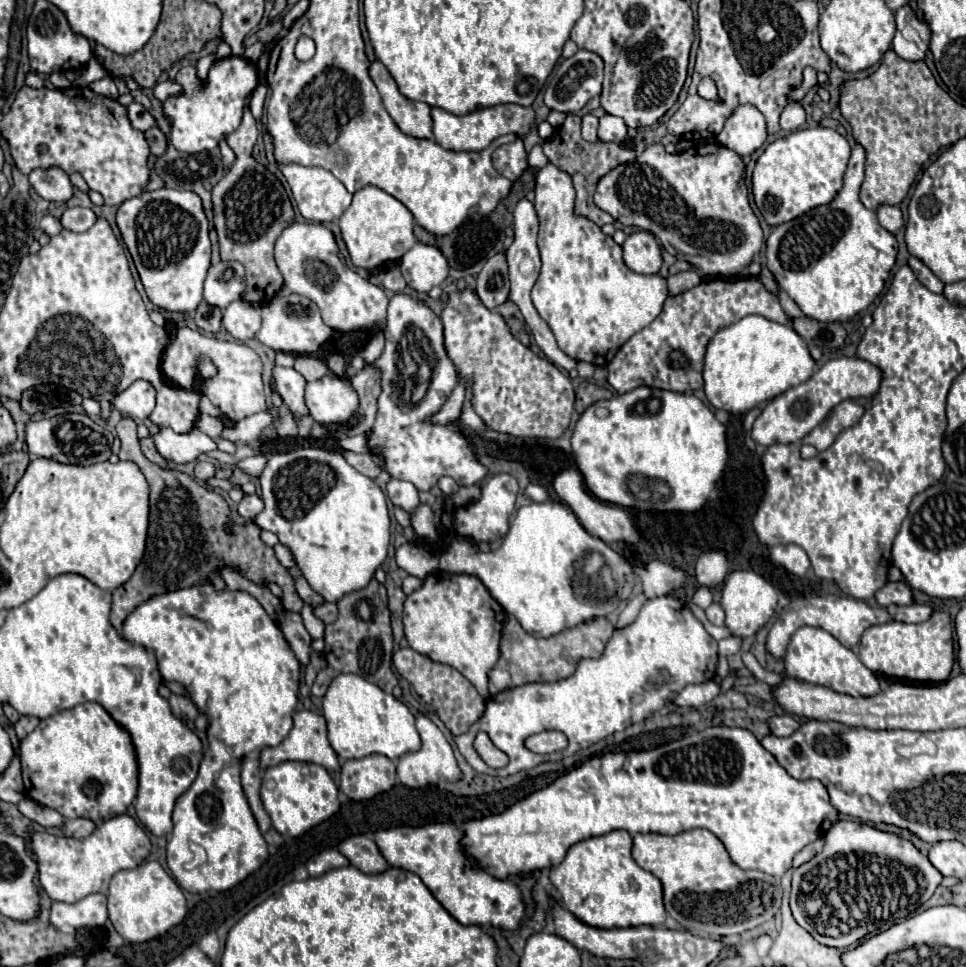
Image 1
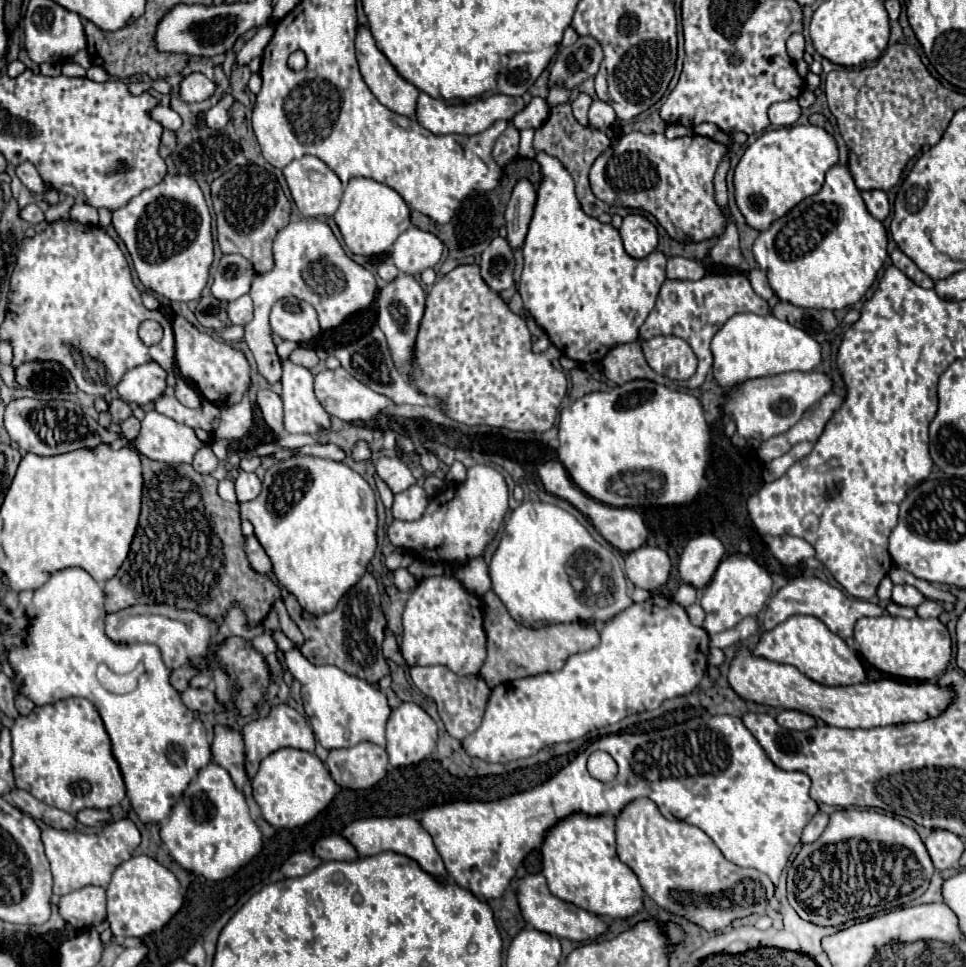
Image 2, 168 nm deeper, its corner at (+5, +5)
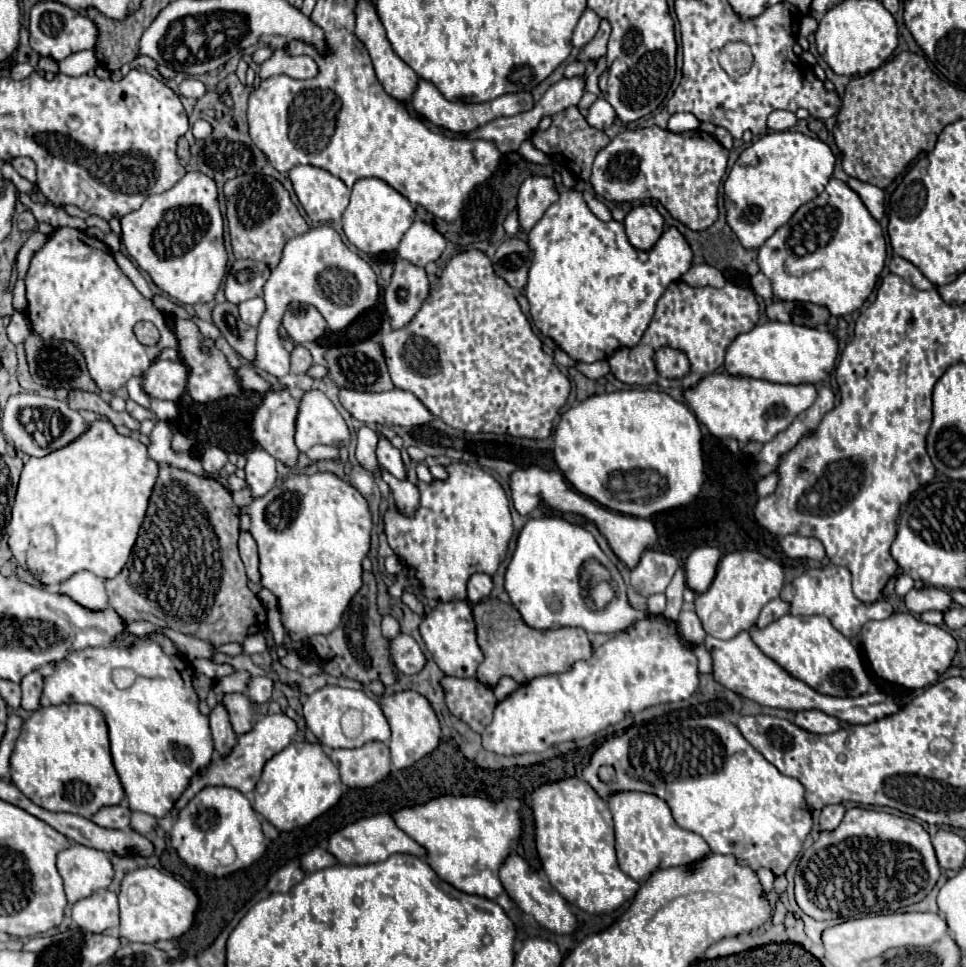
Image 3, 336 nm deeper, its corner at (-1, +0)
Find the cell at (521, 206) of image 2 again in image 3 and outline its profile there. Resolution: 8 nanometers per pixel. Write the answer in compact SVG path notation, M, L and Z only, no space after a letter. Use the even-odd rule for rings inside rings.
M531 176L527 178L517 194L517 210L519 210L519 224L521 230L529 232L533 224L545 214L545 210L557 202L559 192L555 188L553 178L547 176Z

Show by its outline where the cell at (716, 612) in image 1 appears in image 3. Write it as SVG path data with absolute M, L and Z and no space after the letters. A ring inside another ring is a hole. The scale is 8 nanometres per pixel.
M681 612L677 618L677 628L679 634L691 644L701 644L705 640L705 630L701 628L701 622L697 620L695 612Z

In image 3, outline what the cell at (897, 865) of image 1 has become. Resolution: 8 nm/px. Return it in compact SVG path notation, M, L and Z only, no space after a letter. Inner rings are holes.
M855 806L845 812L845 818L835 830L821 832L819 840L815 840L813 846L809 846L803 852L795 874L795 898L799 908L815 920L831 920L831 918L849 920L849 918L863 918L869 914L885 914L885 912L889 914L923 900L939 880L939 874L941 870L935 858L933 844L929 840L927 830L919 822L893 816L881 810L867 810ZM831 886L835 886L835 904L827 904L827 900L833 898Z

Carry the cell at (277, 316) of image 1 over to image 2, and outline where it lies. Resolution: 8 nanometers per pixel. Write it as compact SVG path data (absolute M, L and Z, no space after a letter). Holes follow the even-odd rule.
M295 297L279 299L271 309L271 329L275 335L295 343L307 343L319 335L315 309Z

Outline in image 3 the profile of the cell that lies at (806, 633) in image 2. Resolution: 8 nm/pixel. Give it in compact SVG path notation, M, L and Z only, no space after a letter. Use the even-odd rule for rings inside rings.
M785 614L765 628L751 626L751 640L765 656L775 660L793 678L805 682L819 694L827 696L861 696L869 690L869 676L861 664L857 648L837 632L825 616Z

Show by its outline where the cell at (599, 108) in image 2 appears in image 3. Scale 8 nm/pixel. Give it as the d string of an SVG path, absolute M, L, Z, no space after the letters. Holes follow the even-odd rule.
M597 98L591 108L589 108L589 114L587 114L587 122L593 126L593 128L609 128L615 120L615 110L613 106L605 100L605 98Z

